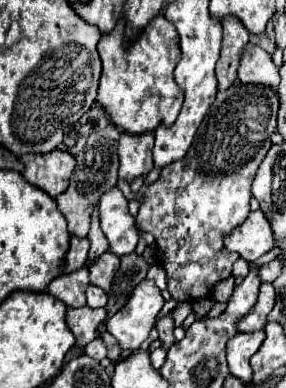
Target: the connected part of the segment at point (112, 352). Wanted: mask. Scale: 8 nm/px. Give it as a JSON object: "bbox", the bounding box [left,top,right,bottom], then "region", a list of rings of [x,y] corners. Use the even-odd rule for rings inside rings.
{"bbox":[103,333,121,363],"region":[[[103,333],[103,341],[105,341],[105,345],[107,345],[107,359],[111,359],[113,363],[117,363],[119,361],[119,355],[121,355],[121,347],[119,347],[119,343],[109,335],[109,333]]]}

